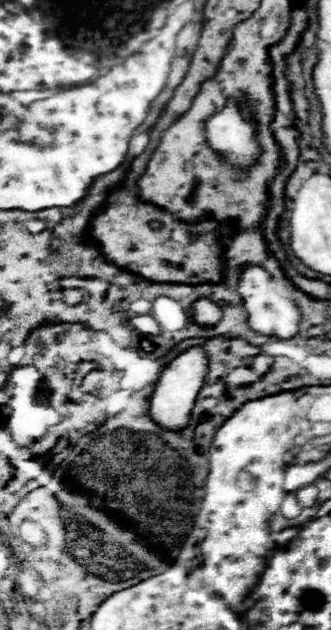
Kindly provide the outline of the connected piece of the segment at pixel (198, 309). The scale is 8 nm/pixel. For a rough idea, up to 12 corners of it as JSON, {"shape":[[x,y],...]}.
{"shape":[[208,298],[193,304],[193,319],[214,326],[222,317],[221,306]]}

